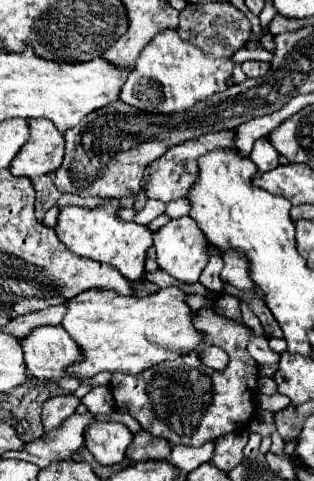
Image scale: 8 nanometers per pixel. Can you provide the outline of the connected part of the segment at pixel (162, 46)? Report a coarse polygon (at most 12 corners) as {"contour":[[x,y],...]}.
{"contour":[[165,31],[143,49],[119,99],[179,113],[227,89],[245,60],[215,59]]}

